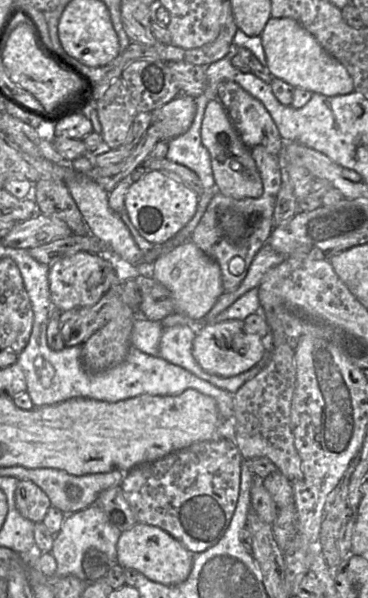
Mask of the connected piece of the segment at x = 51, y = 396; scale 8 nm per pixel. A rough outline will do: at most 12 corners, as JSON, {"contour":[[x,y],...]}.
{"contour":[[29,267],[33,326],[17,364],[34,408],[194,389],[232,423],[233,394],[131,347],[91,374],[81,345],[52,351]]}

